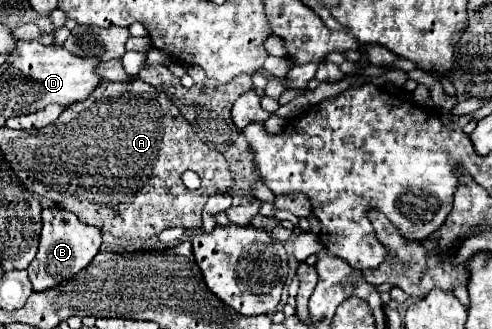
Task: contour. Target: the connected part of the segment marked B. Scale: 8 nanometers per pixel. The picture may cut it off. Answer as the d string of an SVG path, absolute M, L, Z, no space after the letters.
M44 208L40 248L36 258L28 266L28 276L34 286L34 292L44 292L48 288L58 286L62 280L76 276L92 262L92 258L100 250L100 244L102 244L102 232L98 228L82 224L74 214L62 208Z

